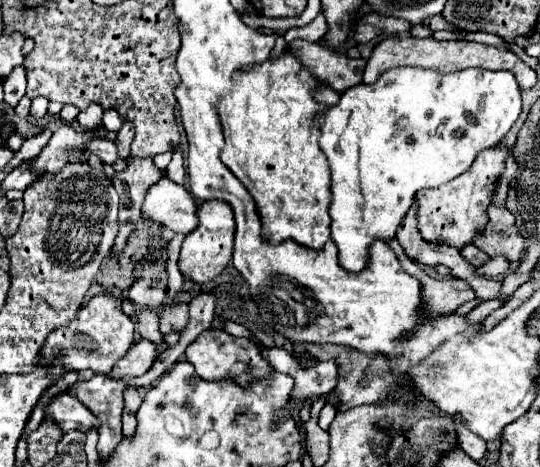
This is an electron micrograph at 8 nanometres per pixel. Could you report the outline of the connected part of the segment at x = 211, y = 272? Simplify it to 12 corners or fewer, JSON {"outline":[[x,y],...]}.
{"outline":[[223,200],[199,204],[179,270],[205,284],[231,260],[235,218]]}

